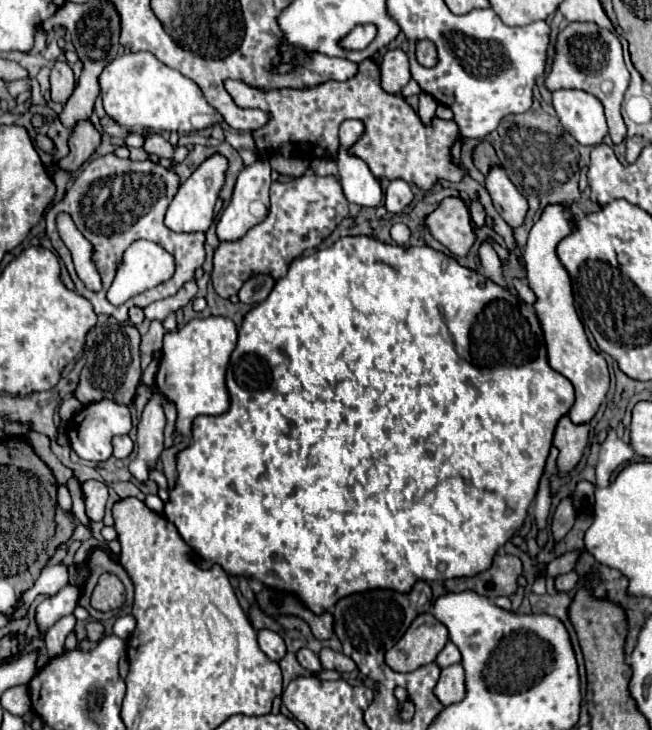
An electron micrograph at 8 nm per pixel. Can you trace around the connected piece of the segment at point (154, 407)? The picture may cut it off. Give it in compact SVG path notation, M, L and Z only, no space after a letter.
M156 385L150 387L150 399L140 415L138 427L136 427L136 445L138 445L138 457L130 463L130 473L138 481L148 479L148 469L154 467L156 459L160 457L164 449L164 401L166 397L160 393Z

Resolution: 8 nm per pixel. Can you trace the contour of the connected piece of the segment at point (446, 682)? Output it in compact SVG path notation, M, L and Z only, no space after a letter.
M462 663L450 665L442 669L440 681L434 687L436 697L448 707L454 703L460 703L460 699L464 699L466 695L466 679L464 679L464 667Z

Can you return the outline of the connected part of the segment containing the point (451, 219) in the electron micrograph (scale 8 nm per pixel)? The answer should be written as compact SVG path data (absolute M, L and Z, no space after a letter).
M444 197L438 207L426 215L424 225L432 237L456 257L466 257L476 243L470 209L460 197Z

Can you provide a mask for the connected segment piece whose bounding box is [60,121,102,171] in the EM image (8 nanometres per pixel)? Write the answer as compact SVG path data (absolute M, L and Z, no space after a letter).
M90 121L78 123L74 127L74 133L72 133L70 141L68 141L70 155L60 161L60 169L62 171L76 171L84 161L88 161L94 155L100 141L102 141L102 137Z

